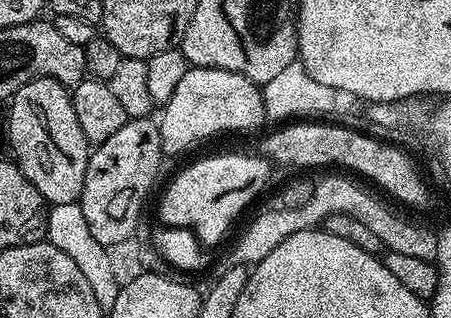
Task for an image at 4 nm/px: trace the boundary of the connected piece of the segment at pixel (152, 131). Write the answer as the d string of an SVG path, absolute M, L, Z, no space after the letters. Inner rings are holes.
M153 118L126 119L119 131L111 134L107 142L96 145L89 153L87 178L83 178L83 194L80 198L83 218L91 226L95 242L106 246L121 244L137 228L145 199L157 180L161 168L161 130Z

